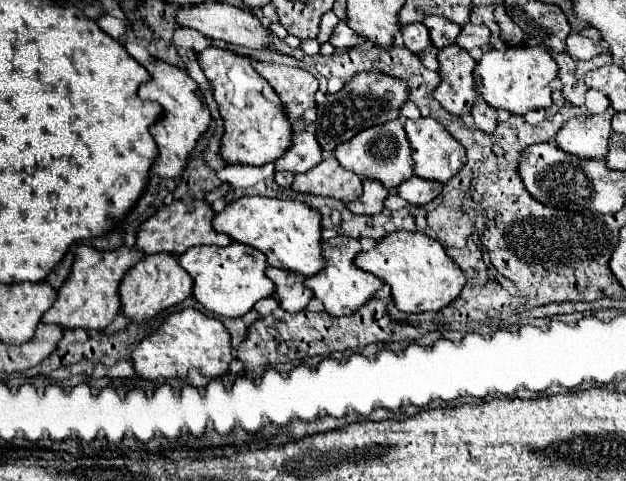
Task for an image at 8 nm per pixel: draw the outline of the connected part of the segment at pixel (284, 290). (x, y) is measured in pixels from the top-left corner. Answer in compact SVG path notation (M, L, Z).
M269 267L267 277L277 285L275 297L279 297L279 307L289 313L297 313L313 299L311 289L303 285L305 277L301 273L289 273L289 269Z

